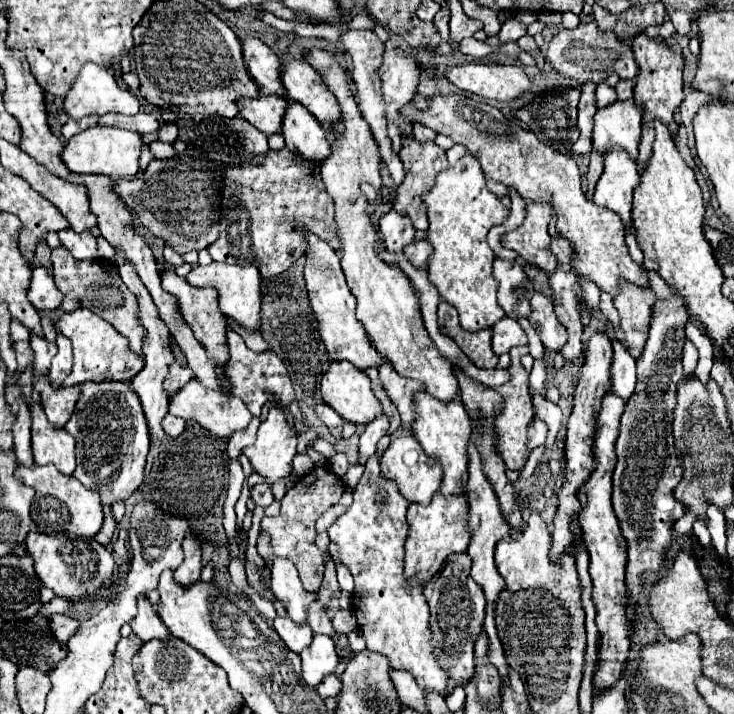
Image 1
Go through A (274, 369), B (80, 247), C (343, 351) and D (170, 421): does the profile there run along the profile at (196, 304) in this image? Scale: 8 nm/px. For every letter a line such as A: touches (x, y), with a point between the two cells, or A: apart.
A: touches (227, 349)
B: apart
C: apart
D: apart

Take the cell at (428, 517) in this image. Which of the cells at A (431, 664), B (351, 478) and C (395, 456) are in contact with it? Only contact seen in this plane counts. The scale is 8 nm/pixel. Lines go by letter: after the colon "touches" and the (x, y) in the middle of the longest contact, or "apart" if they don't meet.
A: touches (404, 544)
B: apart
C: touches (425, 503)

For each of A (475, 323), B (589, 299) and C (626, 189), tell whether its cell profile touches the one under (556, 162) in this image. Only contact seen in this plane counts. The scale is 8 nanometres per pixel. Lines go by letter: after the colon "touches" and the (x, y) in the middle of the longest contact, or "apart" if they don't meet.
A: touches (479, 163)
B: touches (591, 280)
C: touches (611, 210)

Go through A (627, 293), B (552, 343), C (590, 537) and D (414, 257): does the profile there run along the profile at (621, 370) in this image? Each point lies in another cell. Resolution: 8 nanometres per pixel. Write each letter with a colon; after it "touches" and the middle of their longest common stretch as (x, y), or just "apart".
A: touches (627, 351)
B: apart
C: touches (616, 394)
D: apart

